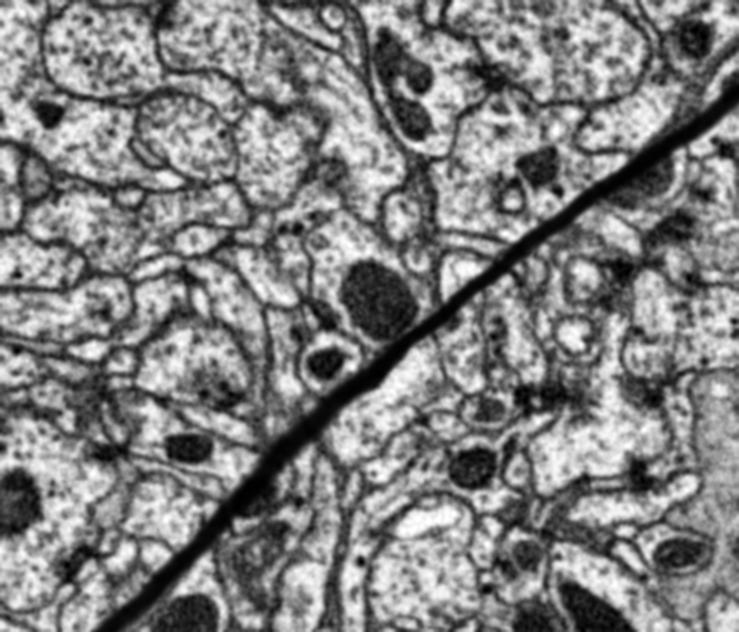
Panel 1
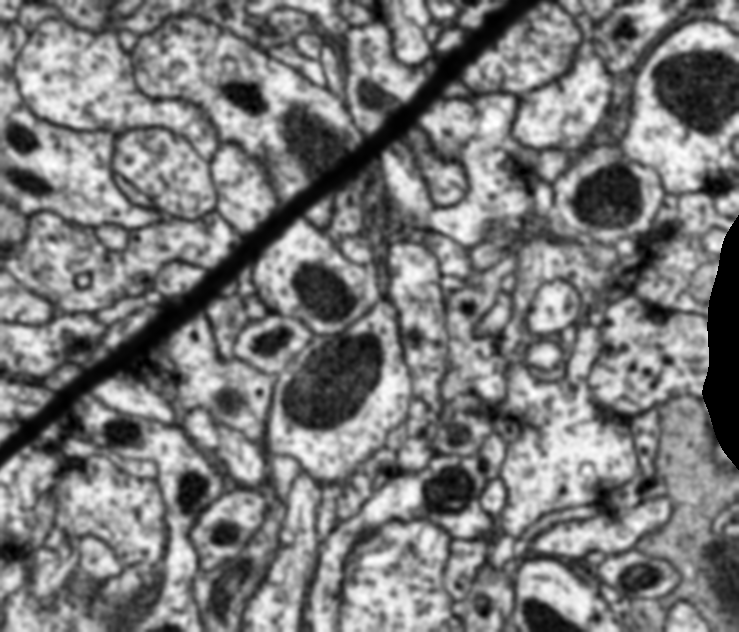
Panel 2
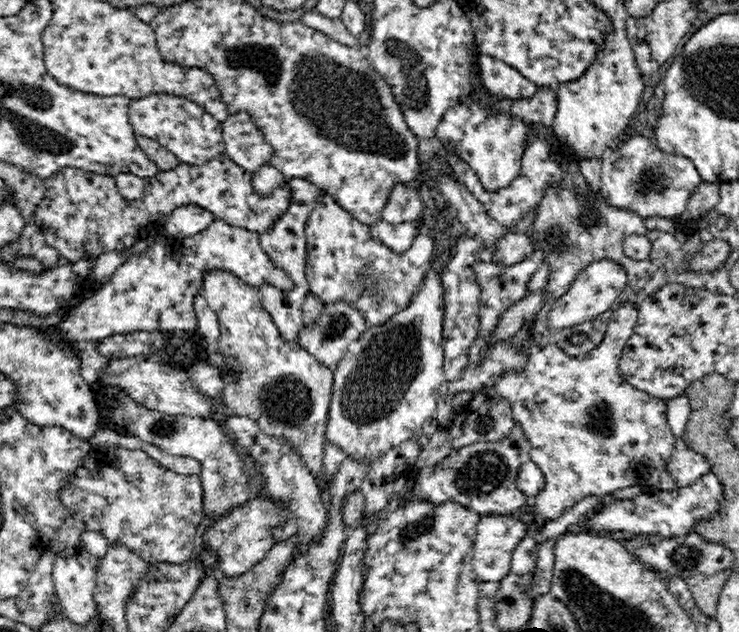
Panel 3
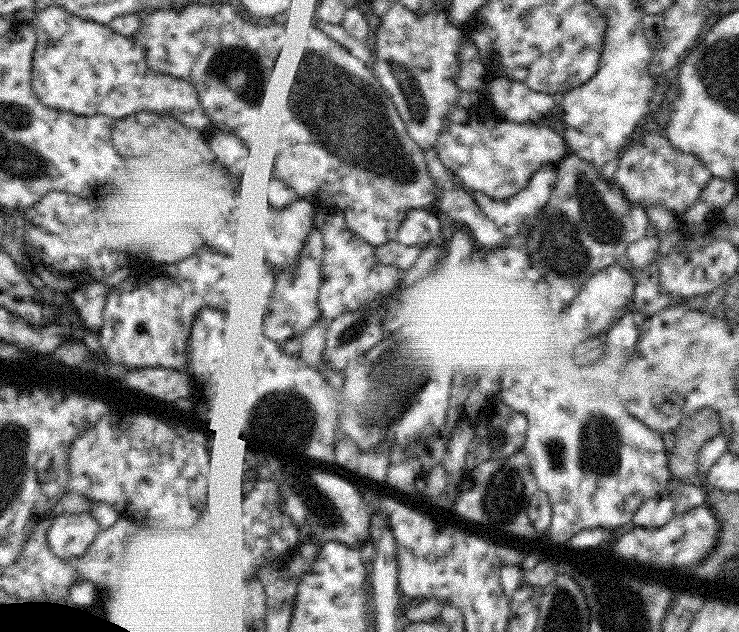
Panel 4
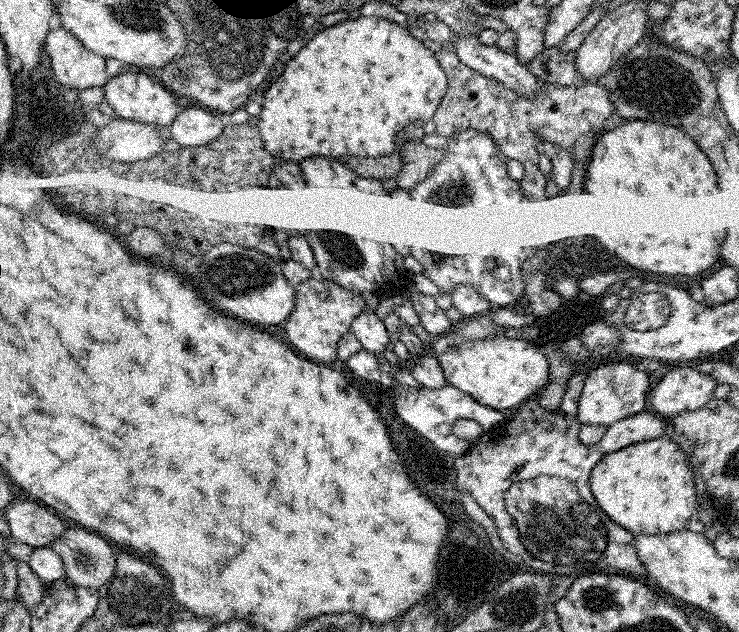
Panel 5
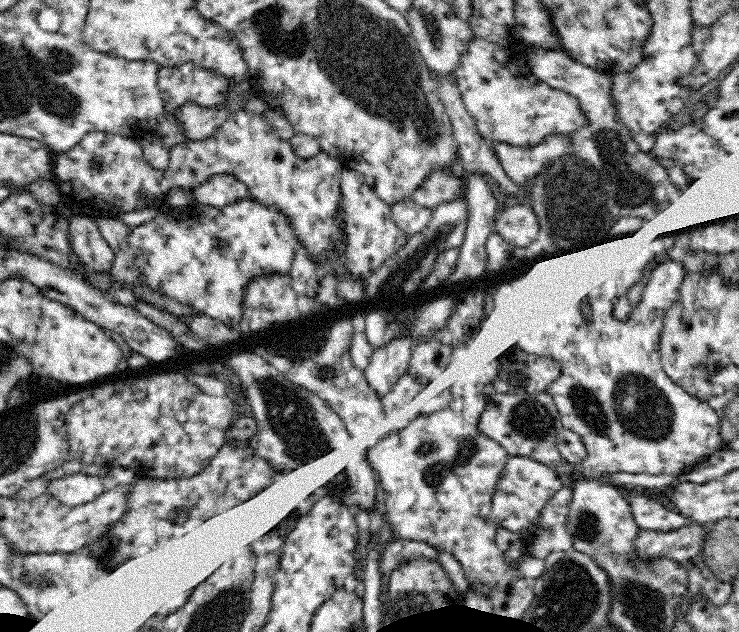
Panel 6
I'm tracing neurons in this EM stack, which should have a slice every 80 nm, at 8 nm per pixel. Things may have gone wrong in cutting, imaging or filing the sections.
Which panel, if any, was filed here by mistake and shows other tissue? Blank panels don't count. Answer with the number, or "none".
5

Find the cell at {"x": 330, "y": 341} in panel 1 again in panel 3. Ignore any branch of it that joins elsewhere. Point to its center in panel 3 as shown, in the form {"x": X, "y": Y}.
{"x": 328, "y": 342}

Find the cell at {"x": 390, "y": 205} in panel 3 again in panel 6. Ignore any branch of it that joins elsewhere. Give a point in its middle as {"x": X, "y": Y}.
{"x": 440, "y": 186}

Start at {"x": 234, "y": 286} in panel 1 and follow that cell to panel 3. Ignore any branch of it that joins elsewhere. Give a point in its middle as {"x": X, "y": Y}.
{"x": 286, "y": 390}

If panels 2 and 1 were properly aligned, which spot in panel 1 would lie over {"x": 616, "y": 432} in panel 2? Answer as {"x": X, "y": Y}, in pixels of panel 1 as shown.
{"x": 648, "y": 407}

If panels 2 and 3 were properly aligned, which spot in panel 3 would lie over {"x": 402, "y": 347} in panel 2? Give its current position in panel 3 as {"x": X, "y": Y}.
{"x": 438, "y": 339}

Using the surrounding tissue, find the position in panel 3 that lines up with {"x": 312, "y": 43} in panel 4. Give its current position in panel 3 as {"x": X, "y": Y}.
{"x": 313, "y": 41}

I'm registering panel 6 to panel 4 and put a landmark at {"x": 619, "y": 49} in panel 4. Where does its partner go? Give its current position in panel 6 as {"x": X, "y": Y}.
{"x": 670, "y": 52}

